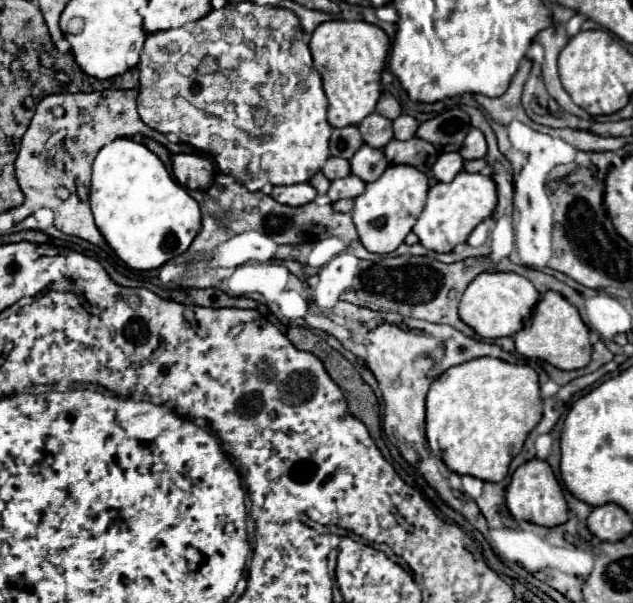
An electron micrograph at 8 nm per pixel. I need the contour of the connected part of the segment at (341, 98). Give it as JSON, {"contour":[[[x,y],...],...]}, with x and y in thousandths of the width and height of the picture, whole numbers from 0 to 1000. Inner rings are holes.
{"contour":[[[521,33],[506,40],[490,66],[496,113],[509,126],[509,143],[518,159],[518,202],[528,212],[569,206],[591,186],[600,163],[600,123],[610,109],[618,68],[610,53],[581,36]]]}

